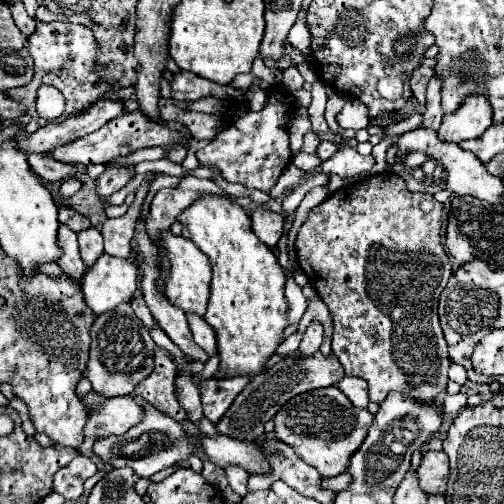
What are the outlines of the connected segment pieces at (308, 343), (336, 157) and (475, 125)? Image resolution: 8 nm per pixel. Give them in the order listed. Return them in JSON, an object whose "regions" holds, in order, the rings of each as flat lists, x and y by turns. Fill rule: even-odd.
{"regions":[[[310,323,310,327,304,331,304,339,300,343,300,353,302,355,314,355,320,345,322,345,322,333,324,333,324,327,320,323]],[[342,145,328,161,322,163,322,171,326,175,336,173,336,175,348,179,348,177,354,177,354,175,368,173,374,167,374,163,376,163,376,159,372,155,362,157,354,147]],[[468,95,460,107,444,115,442,125,438,129,438,137,442,141,460,143,466,139,480,137,492,125,492,107,484,95]]]}

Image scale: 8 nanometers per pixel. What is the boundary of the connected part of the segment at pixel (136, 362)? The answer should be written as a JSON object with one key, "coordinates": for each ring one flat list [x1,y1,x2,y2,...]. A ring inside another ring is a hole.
{"coordinates":[[128,303,118,305,112,313,98,315,92,325,90,361,84,377,92,383,92,391,102,397,130,395,154,369,154,341,142,321,132,313]]}

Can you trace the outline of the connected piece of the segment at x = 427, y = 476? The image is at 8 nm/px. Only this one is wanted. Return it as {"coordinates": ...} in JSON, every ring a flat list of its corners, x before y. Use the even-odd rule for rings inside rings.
{"coordinates":[[430,451,418,467,418,485,428,495,444,495,448,483,448,457,444,451]]}

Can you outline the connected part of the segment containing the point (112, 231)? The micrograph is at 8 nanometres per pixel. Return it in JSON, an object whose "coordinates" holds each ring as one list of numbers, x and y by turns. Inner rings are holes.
{"coordinates":[[142,183,136,189,136,199,134,205,128,207,126,215,118,219,108,219,102,227,102,237,104,237,104,251,112,257,130,257,130,239,134,235,134,221,140,215,140,207,144,203,144,197,148,193,148,183]]}

